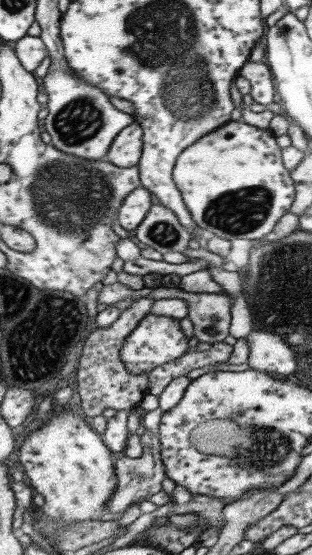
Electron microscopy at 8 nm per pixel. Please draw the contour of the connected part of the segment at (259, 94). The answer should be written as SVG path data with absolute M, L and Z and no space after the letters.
M246 61L239 69L238 75L247 79L251 87L249 94L255 103L265 106L272 102L275 85L271 71L265 62Z

